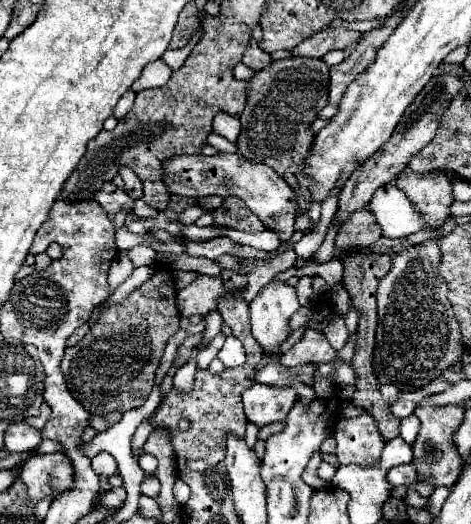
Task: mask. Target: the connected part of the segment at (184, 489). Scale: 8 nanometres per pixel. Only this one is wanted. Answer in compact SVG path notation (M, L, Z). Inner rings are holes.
M176 480L174 484L174 498L180 502L180 504L186 504L186 500L190 498L190 486L184 482L184 480Z

